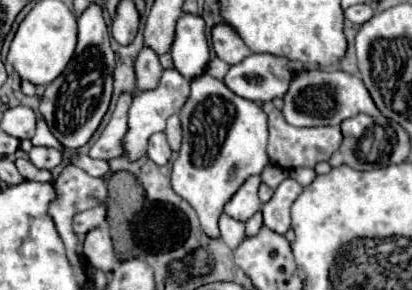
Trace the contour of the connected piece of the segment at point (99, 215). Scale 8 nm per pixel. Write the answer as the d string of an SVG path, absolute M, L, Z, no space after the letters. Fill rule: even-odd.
M99 204L87 212L79 212L79 216L75 216L75 220L73 220L73 232L87 234L89 230L93 230L101 222L105 222L105 214L107 214L105 204Z

